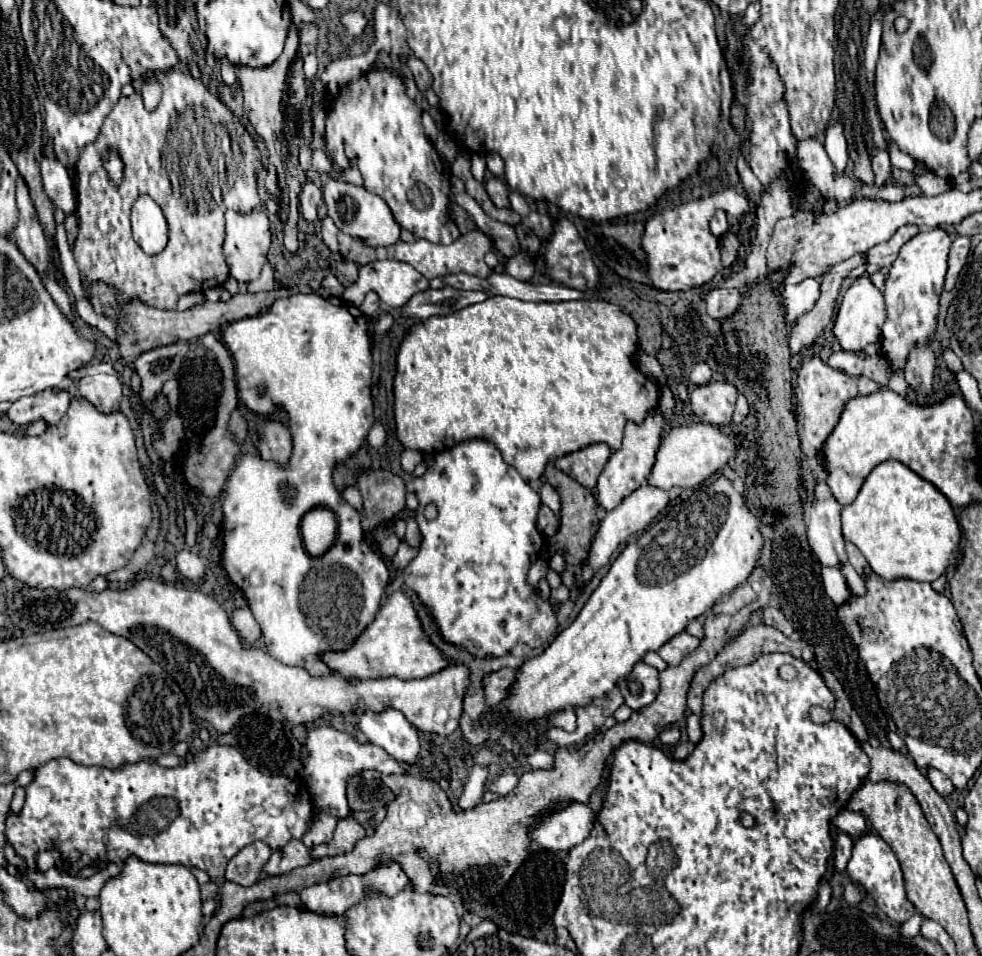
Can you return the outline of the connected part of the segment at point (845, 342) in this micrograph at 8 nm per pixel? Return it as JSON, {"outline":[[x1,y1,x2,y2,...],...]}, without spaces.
{"outline":[[862,275,850,285,850,289,842,297,836,323,834,323,834,335,844,351,862,351,866,345,880,341,880,329,884,321,886,321,884,297,878,291,878,287,870,281,870,277]]}

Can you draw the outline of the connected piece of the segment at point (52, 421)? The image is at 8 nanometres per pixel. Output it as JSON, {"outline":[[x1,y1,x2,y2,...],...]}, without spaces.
{"outline":[[46,389,36,397,22,397,14,401,8,411,8,417,20,427,26,427,38,419,44,419,48,425,56,425,60,417,66,413,68,405,70,405,68,391]]}

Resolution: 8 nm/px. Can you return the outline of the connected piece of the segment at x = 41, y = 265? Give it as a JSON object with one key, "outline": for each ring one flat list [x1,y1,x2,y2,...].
{"outline":[[24,179,18,181,16,201,18,201,18,209,20,209,20,221,18,221,16,229,12,231,10,239,18,245,22,255,36,267,38,273,48,273,48,265,50,265,48,241,44,237,42,225,38,223,36,209,30,201,28,187,26,187]]}

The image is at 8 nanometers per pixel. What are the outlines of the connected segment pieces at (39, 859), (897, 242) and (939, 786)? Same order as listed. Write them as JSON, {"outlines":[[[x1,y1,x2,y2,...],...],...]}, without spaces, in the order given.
{"outlines":[[[48,851,38,853,38,855,36,855,36,865,38,865,38,871,46,871,48,867,54,867,56,859,58,859,58,853,48,853]],[[909,224,899,228,890,241,872,247,872,249,866,253,868,273,872,275,874,271,880,271,880,269,884,269,884,267,890,267,890,265,894,263,898,251,900,251,900,247,902,247,912,235,916,235,916,233,918,233,918,227]],[[928,769,928,771,926,771,926,777,928,777,928,781,932,783,932,787,936,789,938,795,948,797,948,795,954,791,952,781,948,781,948,777,944,777,944,773,940,773,938,769]]]}

